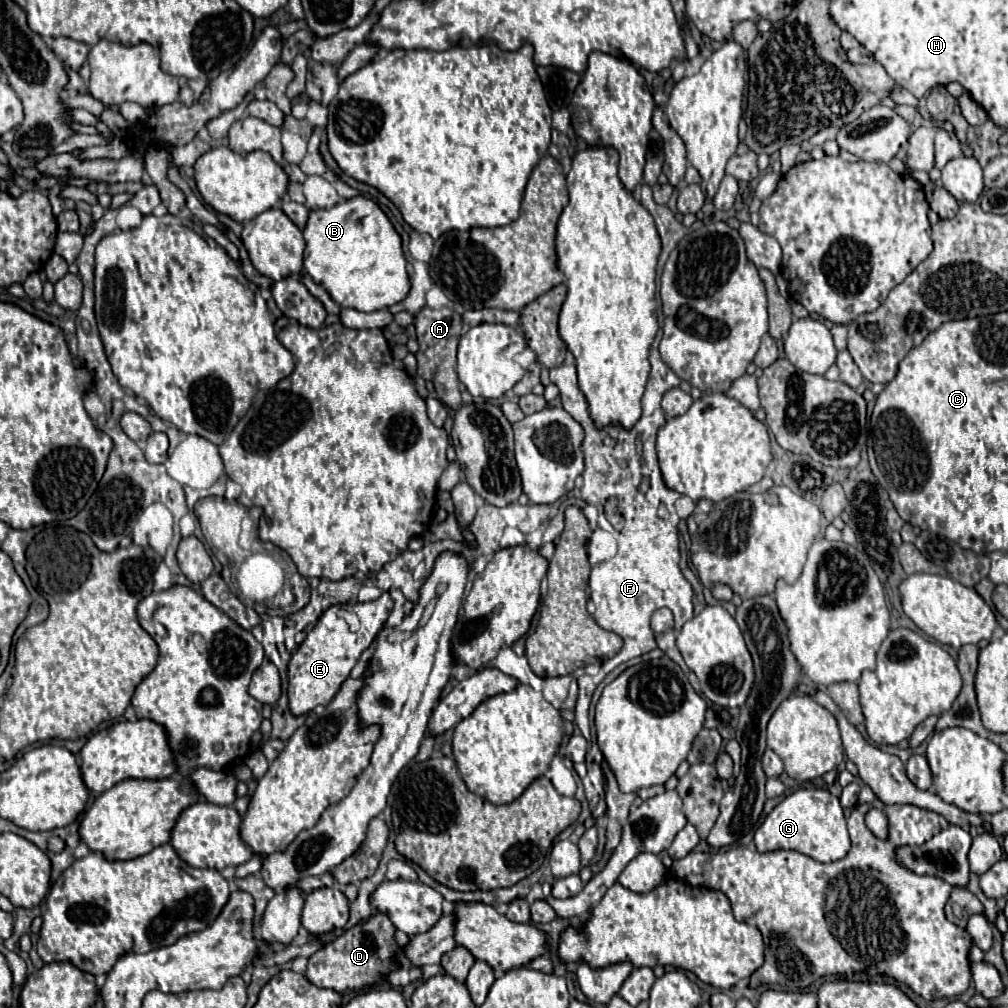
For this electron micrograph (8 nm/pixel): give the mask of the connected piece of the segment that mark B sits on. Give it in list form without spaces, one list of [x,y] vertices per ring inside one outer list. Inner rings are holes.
[[[362,195],[342,199],[330,209],[310,211],[304,227],[304,267],[340,307],[378,311],[400,303],[410,291],[402,239],[384,211]]]

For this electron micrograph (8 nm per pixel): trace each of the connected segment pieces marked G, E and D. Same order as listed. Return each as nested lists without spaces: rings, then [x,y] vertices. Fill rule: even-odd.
[[[798,789],[778,803],[766,821],[758,827],[754,835],[756,849],[760,853],[794,849],[820,863],[830,863],[846,857],[850,849],[850,837],[846,829],[846,819],[838,797],[830,795],[828,789]]]
[[[382,593],[376,601],[368,603],[356,603],[352,611],[360,617],[360,629],[352,633],[342,617],[338,617],[340,607],[326,609],[314,629],[306,635],[298,651],[292,655],[288,663],[288,699],[290,699],[290,711],[294,715],[306,715],[316,705],[328,705],[332,697],[338,693],[344,679],[350,675],[352,667],[356,665],[362,651],[374,641],[378,631],[384,627],[390,611],[392,611],[392,597],[388,593]]]
[[[382,913],[372,915],[364,925],[356,925],[348,931],[344,931],[340,937],[336,937],[332,943],[316,951],[308,959],[306,967],[306,979],[324,989],[334,989],[338,993],[342,991],[360,991],[364,987],[370,987],[378,983],[382,973],[388,973],[392,969],[398,969],[394,965],[394,955],[398,951],[394,943],[394,931],[396,927],[390,923],[390,919]]]

